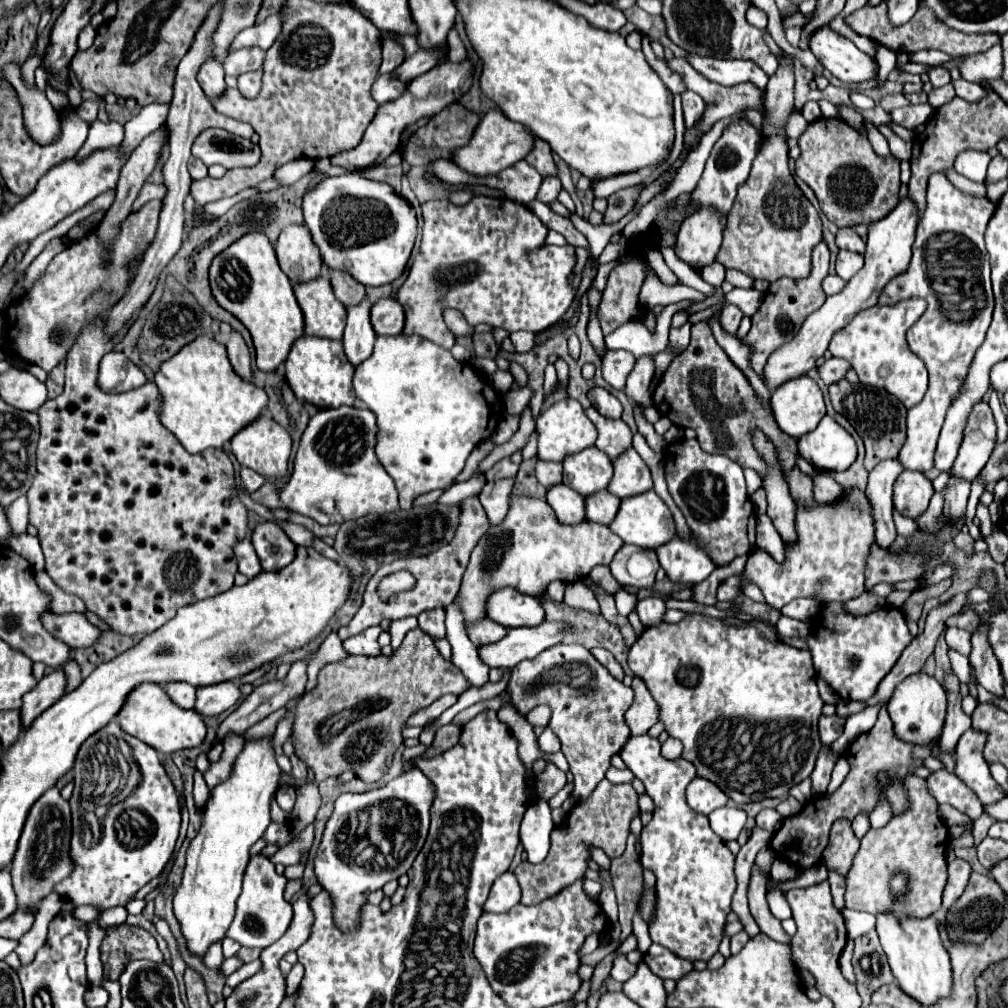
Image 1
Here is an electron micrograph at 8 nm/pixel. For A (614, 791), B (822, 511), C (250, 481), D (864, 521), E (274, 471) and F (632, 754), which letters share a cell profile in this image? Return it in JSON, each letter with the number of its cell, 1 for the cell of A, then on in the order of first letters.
{"A":1,"B":2,"C":3,"D":2,"E":4,"F":5}

